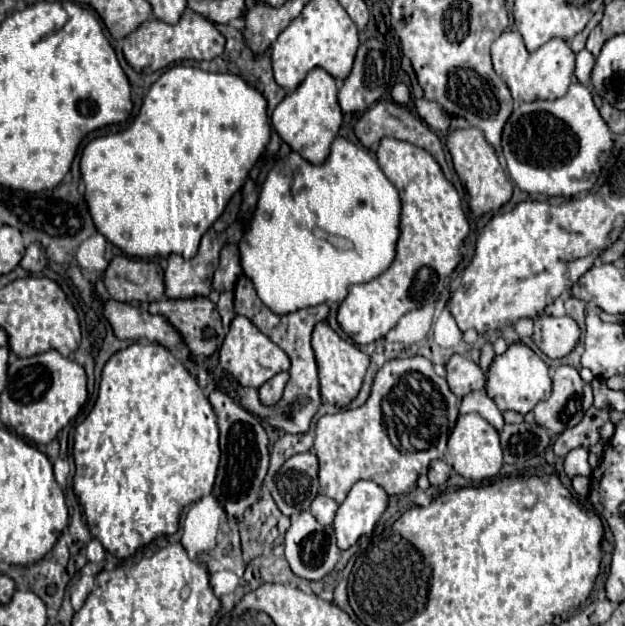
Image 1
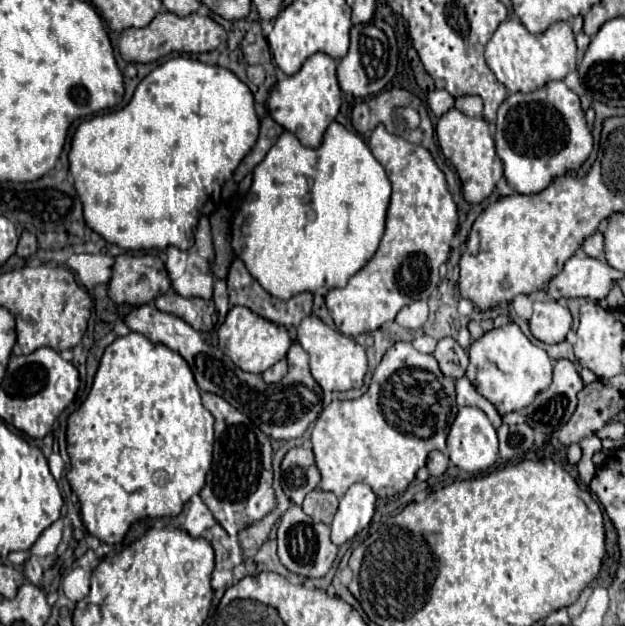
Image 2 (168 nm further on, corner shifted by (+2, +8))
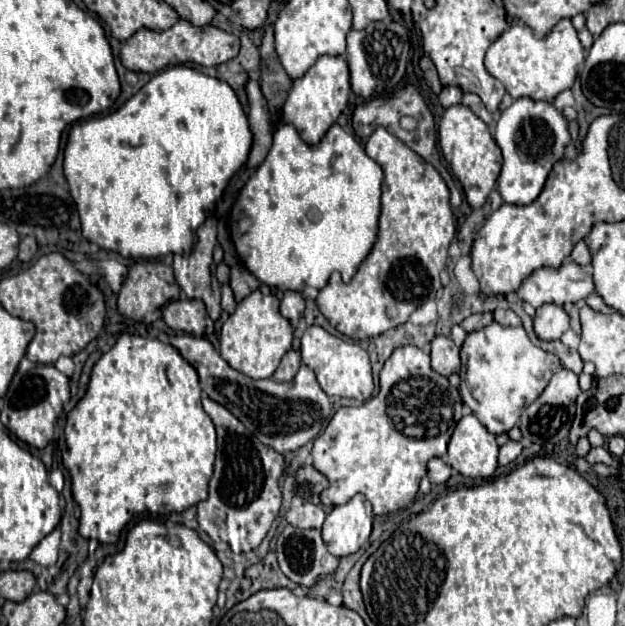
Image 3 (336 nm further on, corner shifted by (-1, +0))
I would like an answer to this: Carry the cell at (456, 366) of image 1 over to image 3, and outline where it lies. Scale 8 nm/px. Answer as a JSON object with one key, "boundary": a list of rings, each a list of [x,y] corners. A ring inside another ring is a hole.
{"boundary":[[[439,335],[431,341],[431,367],[443,377],[459,373],[461,369],[459,347],[449,337]]]}

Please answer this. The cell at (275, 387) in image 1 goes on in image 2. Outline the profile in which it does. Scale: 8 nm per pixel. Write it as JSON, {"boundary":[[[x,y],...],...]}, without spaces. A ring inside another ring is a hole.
{"boundary":[[[282,359],[282,361],[274,363],[270,369],[266,369],[266,371],[262,373],[262,377],[264,377],[264,381],[268,381],[268,383],[278,383],[278,381],[286,375],[286,371],[288,371],[288,361]]]}

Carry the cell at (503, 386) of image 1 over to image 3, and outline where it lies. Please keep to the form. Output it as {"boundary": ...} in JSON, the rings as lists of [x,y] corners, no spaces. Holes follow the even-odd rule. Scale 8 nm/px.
{"boundary":[[[491,323],[479,331],[467,335],[463,343],[463,355],[467,355],[467,373],[465,383],[469,385],[473,397],[481,403],[481,407],[489,409],[499,423],[491,433],[507,433],[511,427],[519,423],[523,407],[533,403],[543,389],[547,387],[553,371],[561,369],[559,359],[553,353],[547,353],[533,345],[523,327],[501,327],[499,323]]]}

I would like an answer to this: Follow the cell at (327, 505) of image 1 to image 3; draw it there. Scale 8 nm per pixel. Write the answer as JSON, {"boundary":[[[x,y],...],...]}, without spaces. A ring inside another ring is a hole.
{"boundary":[[[303,503],[303,505],[295,505],[287,511],[287,521],[295,527],[301,529],[323,529],[323,521],[327,519],[327,511],[323,509],[323,505],[313,505],[313,503]]]}

